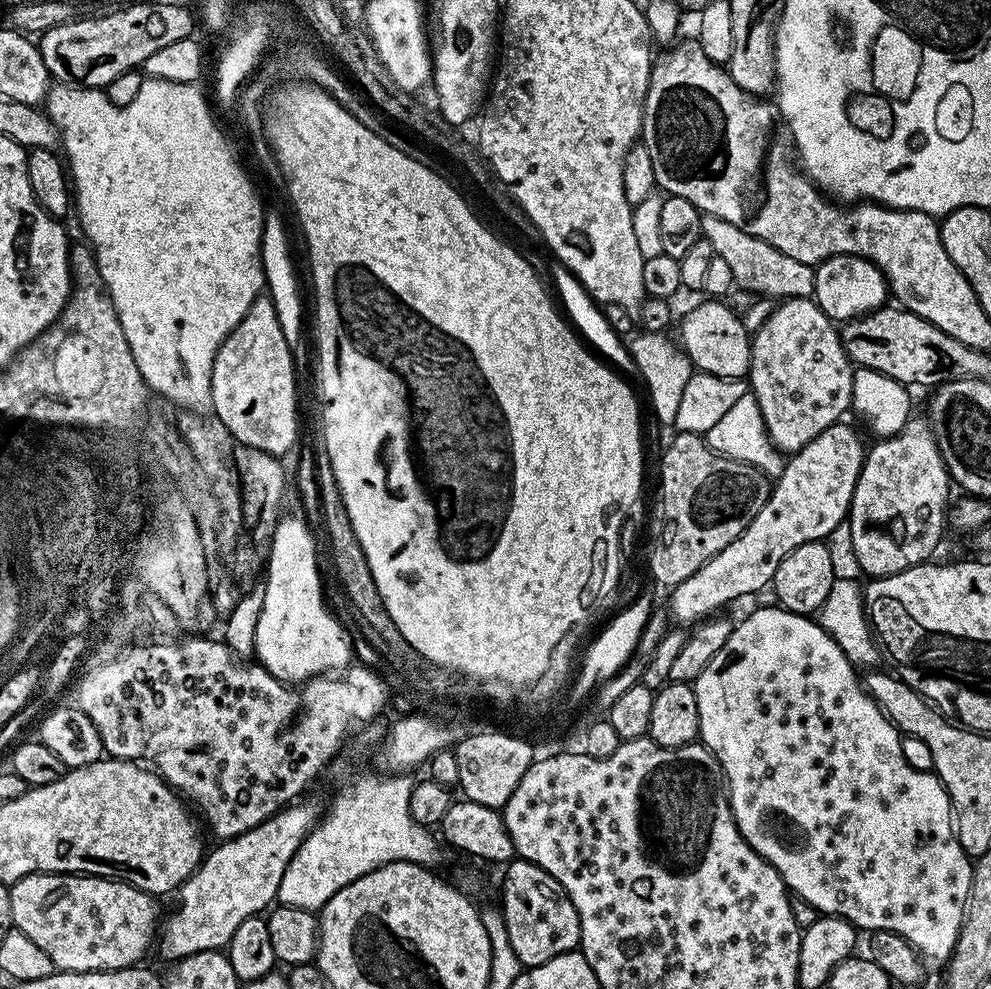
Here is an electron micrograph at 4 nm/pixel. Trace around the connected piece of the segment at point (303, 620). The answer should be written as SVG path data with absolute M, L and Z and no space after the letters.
M285 515L273 530L268 580L264 584L264 605L258 618L254 649L264 669L275 680L285 682L303 682L324 673L347 669L350 664L348 659L352 656L343 626L328 613L324 605L312 532L303 524L305 521L297 516Z

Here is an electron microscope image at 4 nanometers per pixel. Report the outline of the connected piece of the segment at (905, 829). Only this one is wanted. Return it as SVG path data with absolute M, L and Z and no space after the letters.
M773 606L773 608L760 608L757 612L752 612L745 618L741 624L737 623L733 627L730 638L726 638L726 646L722 646L722 650L718 650L718 654L714 654L714 658L710 658L710 666L706 666L706 670L702 670L702 674L694 681L696 697L698 698L698 714L700 715L700 734L699 739L705 748L709 748L714 754L714 758L720 764L720 771L726 781L726 791L728 793L728 805L732 807L734 814L734 822L738 826L738 830L742 834L742 838L746 838L746 842L757 852L766 862L770 862L770 866L774 866L778 870L778 874L784 879L785 884L795 895L801 896L806 902L810 902L810 906L814 906L817 913L825 916L840 916L844 920L849 920L851 924L855 924L857 929L864 930L868 928L869 933L874 932L897 932L901 938L907 940L921 957L932 960L947 961L952 955L956 939L960 937L960 927L964 921L964 910L968 907L968 895L972 889L972 870L973 861L962 850L962 846L956 837L956 825L952 814L952 803L948 797L948 791L945 790L944 784L937 778L935 771L923 772L914 766L910 766L910 762L906 762L906 758L902 754L902 736L901 733L892 725L891 720L885 716L876 701L869 696L861 677L856 677L857 669L846 658L846 654L842 654L842 650L838 646L838 642L834 642L834 638L830 638L830 634L815 619L807 616L799 616L797 612L788 612L785 608Z

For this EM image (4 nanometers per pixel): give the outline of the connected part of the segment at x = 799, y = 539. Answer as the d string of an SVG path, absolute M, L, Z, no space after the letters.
M841 422L822 430L822 434L818 434L818 438L814 438L814 442L791 453L787 457L784 467L779 469L777 476L780 477L775 477L766 506L762 506L762 510L758 510L754 522L750 522L750 526L746 526L744 533L738 538L734 538L734 542L730 542L730 546L726 546L726 550L714 554L714 558L710 558L710 562L706 562L697 572L690 574L690 578L686 578L686 582L677 584L671 589L671 619L675 623L677 620L680 624L692 626L703 618L717 613L714 611L722 604L728 604L731 600L740 600L743 596L752 596L755 592L762 591L763 588L767 589L772 583L782 558L786 558L786 554L790 554L795 548L806 542L815 540L824 542L840 522L849 519L851 498L854 494L855 484L858 482L858 474L864 465L865 455L866 444L860 441L859 434L847 422Z

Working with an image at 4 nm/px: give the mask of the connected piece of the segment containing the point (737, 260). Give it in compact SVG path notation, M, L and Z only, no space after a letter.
M704 216L702 220L703 239L710 242L718 258L726 258L726 266L734 274L737 289L745 288L757 297L809 299L814 293L815 267L806 262L797 262L790 254L782 254L762 238L752 235L747 227L731 224L722 218Z

